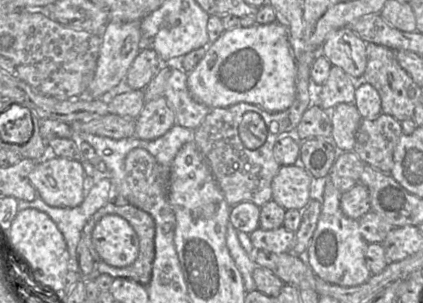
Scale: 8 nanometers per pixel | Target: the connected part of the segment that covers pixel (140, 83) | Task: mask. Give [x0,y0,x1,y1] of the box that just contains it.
[125,49,163,90]

